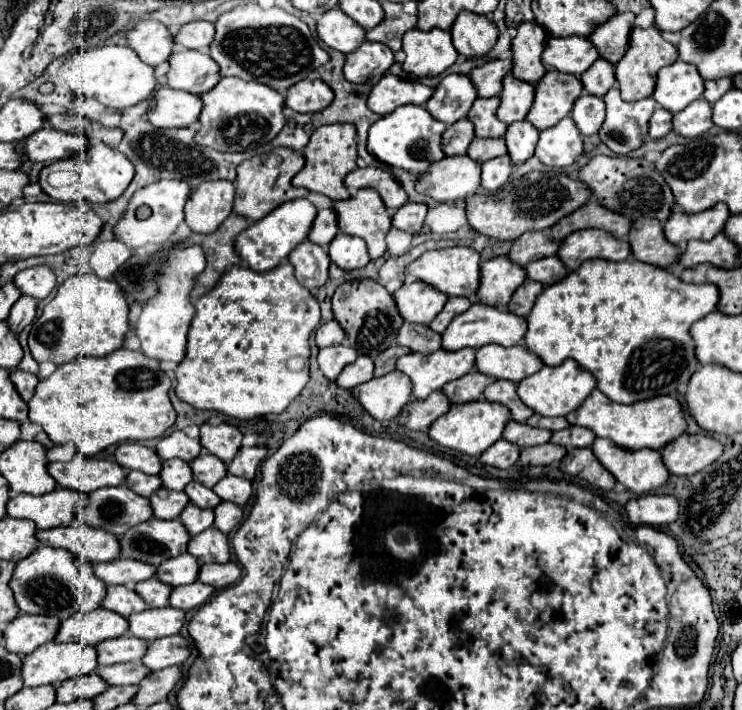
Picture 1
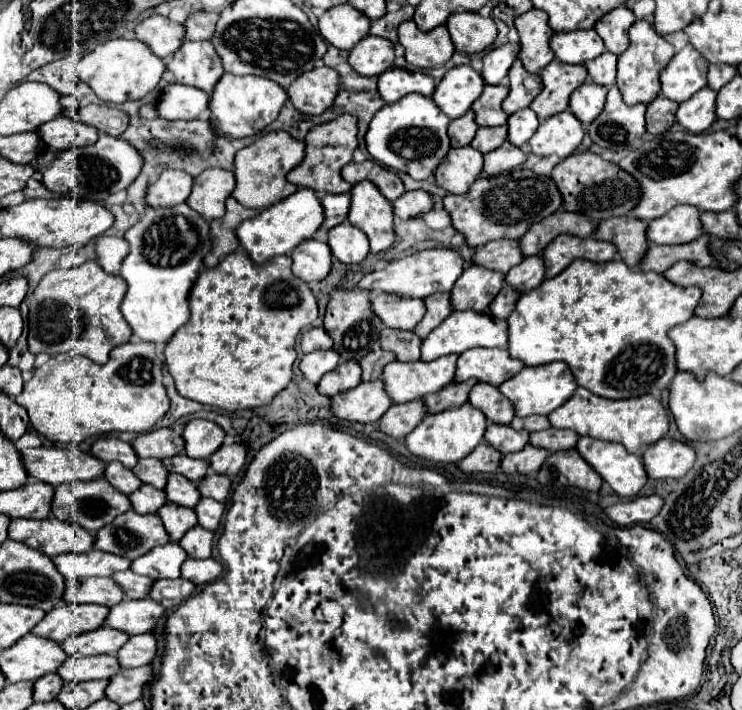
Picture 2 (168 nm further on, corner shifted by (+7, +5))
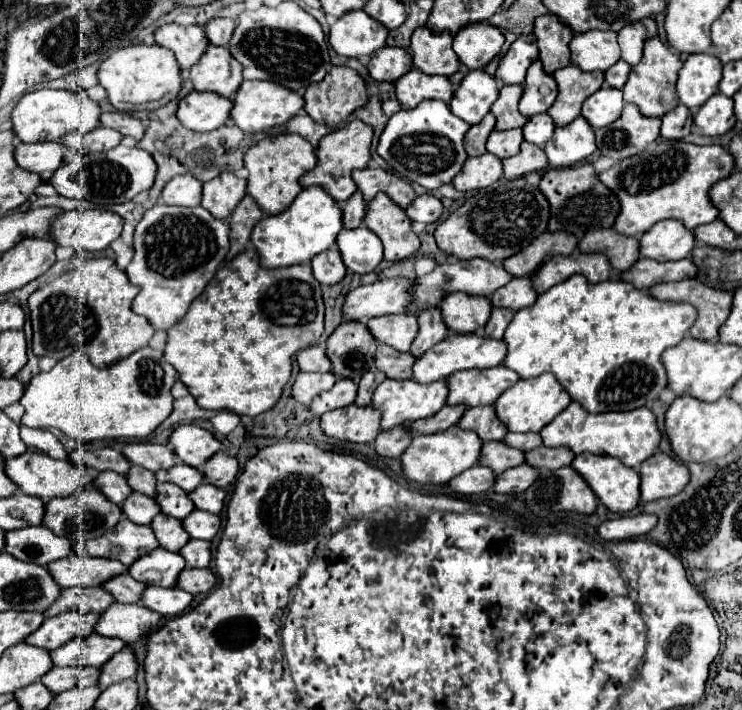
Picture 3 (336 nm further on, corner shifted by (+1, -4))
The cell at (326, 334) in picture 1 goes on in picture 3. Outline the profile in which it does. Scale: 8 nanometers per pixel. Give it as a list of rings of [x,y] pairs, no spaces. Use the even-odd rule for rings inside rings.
[[[307,347],[297,353],[297,365],[307,373],[325,373],[331,369],[331,363],[323,347]]]

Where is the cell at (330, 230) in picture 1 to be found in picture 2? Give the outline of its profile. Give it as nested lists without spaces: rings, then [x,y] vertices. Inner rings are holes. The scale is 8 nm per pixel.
[[[325,194],[321,196],[323,212],[325,212],[325,224],[317,230],[317,240],[323,240],[327,230],[341,224],[347,218],[349,212],[349,194]]]

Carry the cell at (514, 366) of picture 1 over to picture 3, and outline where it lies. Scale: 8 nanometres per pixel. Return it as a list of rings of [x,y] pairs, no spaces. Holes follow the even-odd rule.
[[[505,365],[491,369],[469,369],[453,373],[447,381],[447,405],[493,405],[493,401],[519,381],[519,375]]]

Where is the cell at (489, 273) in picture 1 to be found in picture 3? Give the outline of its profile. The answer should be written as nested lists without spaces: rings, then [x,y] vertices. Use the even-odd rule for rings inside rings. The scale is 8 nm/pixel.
[[[451,293],[441,303],[441,317],[447,329],[459,335],[483,331],[489,315],[491,303],[485,297],[469,297],[465,293]]]

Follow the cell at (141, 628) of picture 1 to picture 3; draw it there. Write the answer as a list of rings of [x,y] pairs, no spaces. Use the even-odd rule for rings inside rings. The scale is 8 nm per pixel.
[[[111,603],[95,623],[95,633],[105,637],[117,637],[125,643],[133,643],[149,635],[159,625],[161,615],[143,605]]]

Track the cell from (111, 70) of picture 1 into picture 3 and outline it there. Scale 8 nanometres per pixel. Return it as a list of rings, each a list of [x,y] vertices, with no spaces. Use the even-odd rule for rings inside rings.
[[[129,45],[101,63],[99,83],[107,89],[111,105],[119,111],[159,109],[177,97],[181,89],[181,69],[175,55],[161,45]]]

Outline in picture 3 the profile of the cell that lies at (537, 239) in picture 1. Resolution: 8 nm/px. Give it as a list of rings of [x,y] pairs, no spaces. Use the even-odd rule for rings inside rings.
[[[449,259],[447,263],[437,265],[431,273],[423,275],[423,277],[415,277],[413,285],[409,289],[411,295],[411,303],[407,305],[407,315],[419,315],[423,313],[423,309],[433,309],[437,307],[445,295],[455,293],[455,291],[463,291],[467,295],[479,295],[479,297],[491,297],[491,293],[495,293],[495,289],[507,285],[513,277],[501,269],[501,265],[495,265],[491,261],[483,261],[483,259],[469,259],[469,261],[461,261],[461,259]]]

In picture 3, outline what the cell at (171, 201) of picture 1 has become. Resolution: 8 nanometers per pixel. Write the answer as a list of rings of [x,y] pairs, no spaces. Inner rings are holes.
[[[177,175],[173,177],[163,193],[161,201],[165,205],[181,205],[181,207],[195,207],[201,203],[201,181],[193,175]]]

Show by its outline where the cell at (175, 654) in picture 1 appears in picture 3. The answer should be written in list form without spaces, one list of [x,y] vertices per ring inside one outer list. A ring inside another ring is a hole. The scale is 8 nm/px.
[[[125,647],[117,655],[113,655],[101,669],[103,669],[103,673],[99,675],[99,687],[107,689],[113,683],[133,677],[137,673],[137,661],[135,661],[133,651],[129,647]]]

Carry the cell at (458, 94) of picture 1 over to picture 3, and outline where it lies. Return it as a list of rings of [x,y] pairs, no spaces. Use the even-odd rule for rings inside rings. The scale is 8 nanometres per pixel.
[[[469,71],[467,77],[463,77],[459,89],[455,91],[455,97],[451,99],[449,107],[451,111],[467,121],[469,125],[477,125],[491,109],[499,95],[495,77],[487,75],[485,71]]]

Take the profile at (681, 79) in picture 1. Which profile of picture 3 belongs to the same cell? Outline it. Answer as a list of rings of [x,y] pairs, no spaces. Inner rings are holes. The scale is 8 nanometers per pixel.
[[[711,53],[689,55],[679,71],[677,93],[683,105],[689,109],[699,109],[711,95],[719,91],[721,81],[719,59]]]

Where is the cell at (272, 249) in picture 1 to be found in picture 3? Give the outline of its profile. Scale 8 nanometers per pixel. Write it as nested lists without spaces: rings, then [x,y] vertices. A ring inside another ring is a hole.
[[[305,187],[297,199],[277,215],[265,215],[251,233],[251,241],[257,247],[261,265],[267,269],[309,263],[317,253],[335,245],[339,231],[343,229],[343,211],[337,201],[323,187]]]

